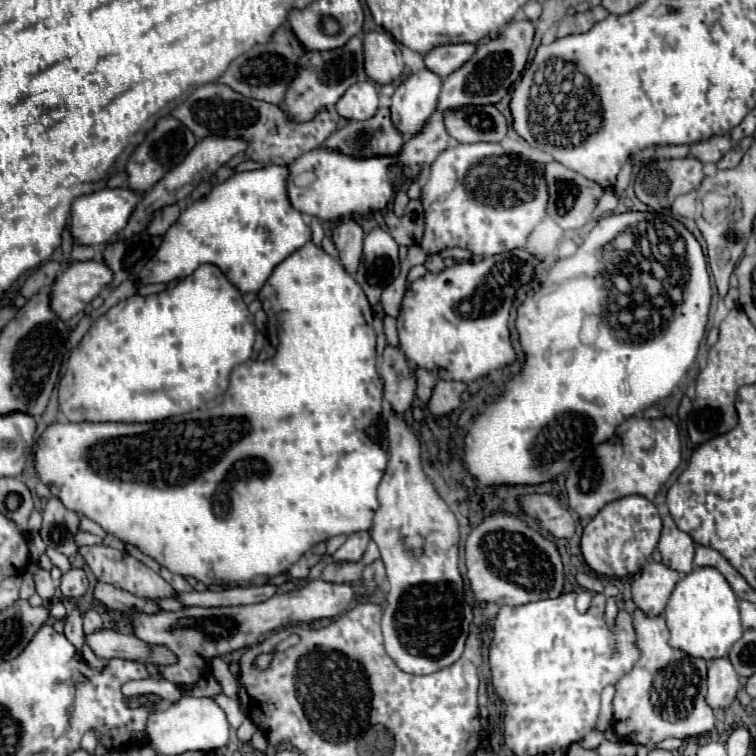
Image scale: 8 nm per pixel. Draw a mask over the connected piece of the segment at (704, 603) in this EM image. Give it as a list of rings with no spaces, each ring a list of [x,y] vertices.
[[[695,568],[693,572],[685,574],[671,592],[663,614],[671,632],[669,644],[681,652],[687,652],[689,656],[703,658],[707,662],[727,656],[731,646],[743,634],[737,598],[723,574],[715,568]]]

